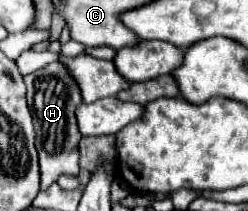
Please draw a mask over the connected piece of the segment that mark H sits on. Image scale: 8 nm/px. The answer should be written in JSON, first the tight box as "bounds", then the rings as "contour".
{"bounds":[24,61,82,187],"contour":[[[60,61],[50,63],[30,75],[24,75],[24,83],[28,87],[28,109],[32,115],[32,125],[36,133],[36,151],[40,157],[40,187],[50,187],[60,173],[78,175],[80,153],[78,143],[82,139],[76,123],[76,107],[82,103],[82,95],[76,79],[70,75],[68,67]]]}

